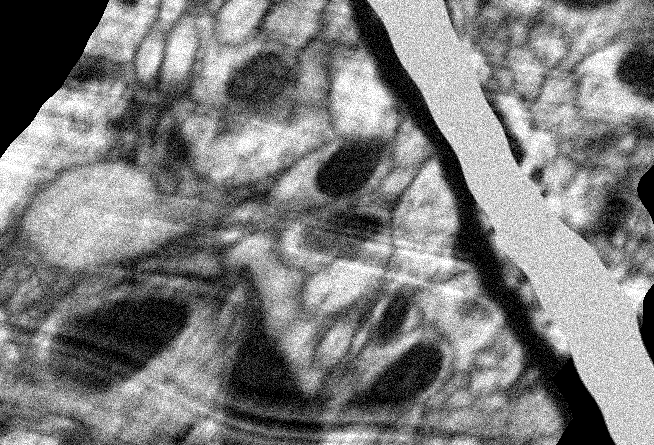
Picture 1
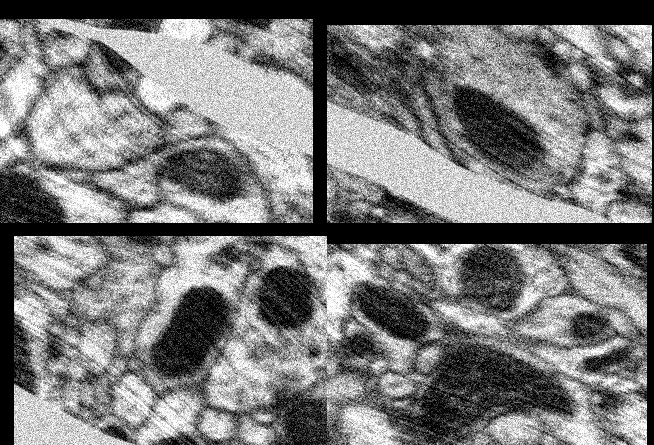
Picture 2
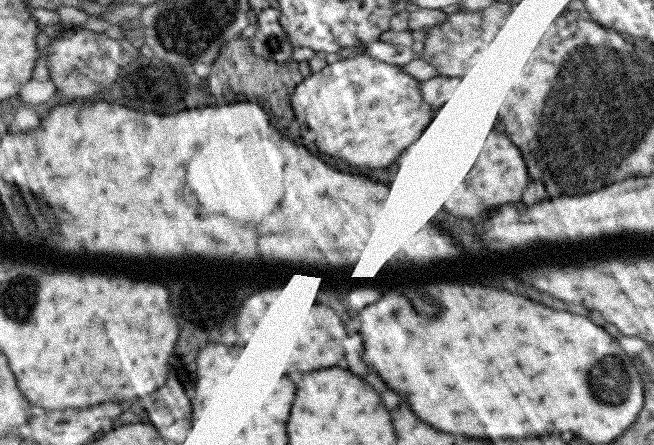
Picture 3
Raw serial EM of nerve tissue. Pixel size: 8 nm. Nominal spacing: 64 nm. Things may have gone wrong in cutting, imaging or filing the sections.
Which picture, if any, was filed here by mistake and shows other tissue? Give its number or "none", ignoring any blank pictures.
3

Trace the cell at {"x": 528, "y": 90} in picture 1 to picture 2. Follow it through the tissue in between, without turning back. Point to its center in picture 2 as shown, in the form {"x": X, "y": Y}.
{"x": 99, "y": 344}

